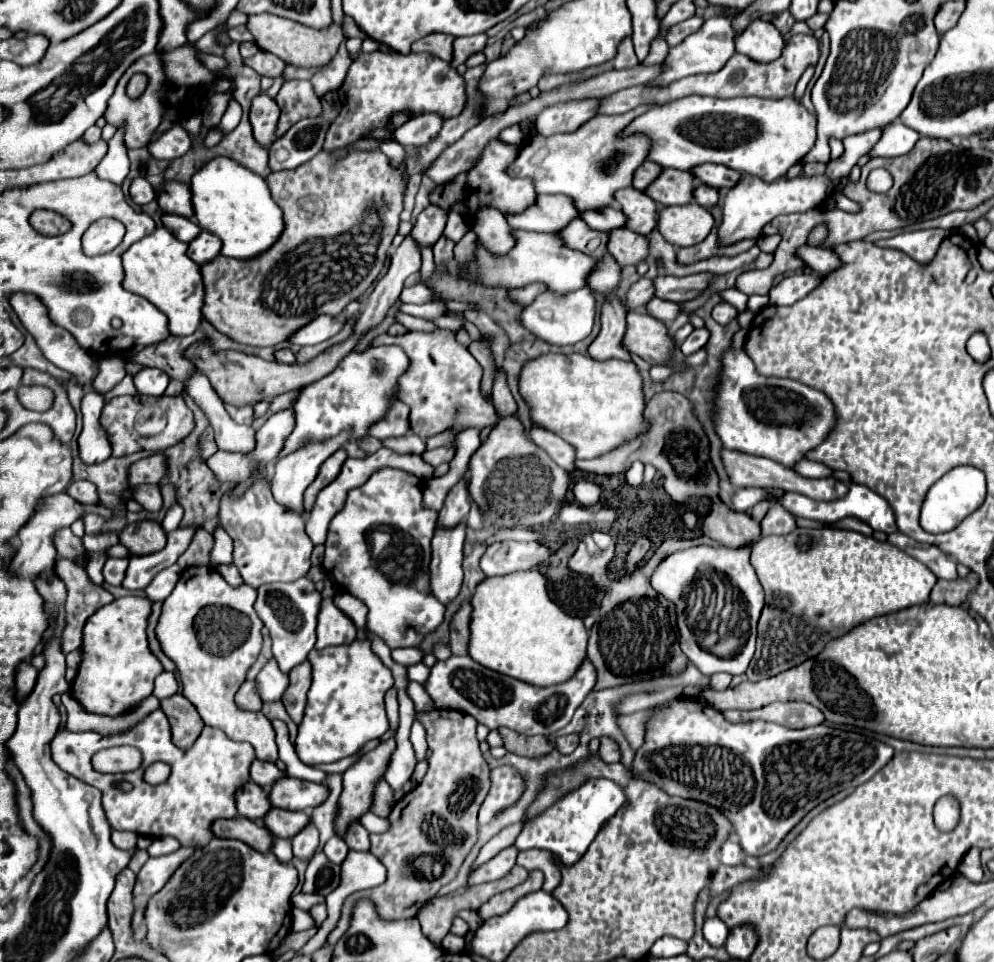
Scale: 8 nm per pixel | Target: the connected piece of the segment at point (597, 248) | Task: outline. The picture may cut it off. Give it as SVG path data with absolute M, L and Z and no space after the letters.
M580 218L570 220L568 226L564 226L558 232L558 238L562 238L568 248L580 250L592 258L600 258L606 252L606 242L608 242L606 232L598 232L598 230L588 228L586 222L582 222Z

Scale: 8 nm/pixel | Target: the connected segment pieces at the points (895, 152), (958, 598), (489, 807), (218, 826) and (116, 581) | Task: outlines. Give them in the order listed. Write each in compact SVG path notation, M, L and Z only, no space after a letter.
M896 120L886 126L882 138L870 150L870 156L884 156L884 158L902 156L902 154L908 154L918 140L920 140L920 134L916 130L904 126L900 120Z
M970 572L966 578L956 580L938 580L936 586L930 592L930 600L934 604L950 604L950 606L962 606L968 598L968 594L978 586L978 574Z
M498 766L492 770L492 788L480 808L480 824L488 824L496 814L514 806L524 794L524 778L512 766Z
M242 816L218 818L216 822L212 822L210 830L216 838L240 840L240 842L246 842L250 848L258 850L258 852L268 852L270 846L272 846L272 840L274 840L266 826L262 826L254 820L242 818Z
M108 558L104 564L104 580L112 586L120 586L128 568L126 558Z

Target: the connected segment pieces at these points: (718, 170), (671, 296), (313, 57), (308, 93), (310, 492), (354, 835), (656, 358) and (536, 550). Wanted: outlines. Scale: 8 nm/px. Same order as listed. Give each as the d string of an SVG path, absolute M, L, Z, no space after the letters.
M700 164L700 166L694 166L690 172L694 174L696 180L700 180L702 184L714 186L716 190L732 188L742 176L740 172L736 172L732 168L726 168L722 164Z
M692 274L684 278L676 276L658 276L654 278L656 298L670 300L670 302L684 302L700 296L710 284L714 276L712 274Z
M272 14L250 16L248 30L252 32L252 36L256 38L256 44L262 50L272 52L282 62L286 62L290 66L298 66L298 68L314 68L314 66L328 64L334 58L340 42L344 40L344 32L342 32L342 28L338 24L332 24L328 28L324 28L324 30L314 30L314 28L308 28L308 26L296 24L292 20L276 18Z
M284 80L276 102L282 110L276 136L284 136L290 126L304 118L316 118L322 114L320 98L314 94L312 84L308 80Z
M340 448L336 454L332 454L332 458L328 458L328 460L324 462L324 466L320 468L316 480L314 480L314 482L306 488L306 492L304 492L304 512L310 512L310 510L314 508L316 494L318 494L324 486L328 486L328 484L340 474L340 468L342 468L342 464L344 464L346 458L348 458L348 456L346 456L346 450Z
M354 820L342 840L352 848L352 850L370 850L370 840L368 840L368 830L360 824L360 820Z
M638 312L626 314L626 334L622 348L640 356L650 366L664 364L674 354L674 342L668 336L666 324Z
M496 542L482 554L480 568L486 576L512 574L516 570L538 568L548 556L548 548L538 542Z

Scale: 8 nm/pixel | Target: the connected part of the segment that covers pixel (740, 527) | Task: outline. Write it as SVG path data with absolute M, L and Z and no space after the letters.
M714 500L710 506L710 512L706 514L706 518L702 520L702 532L710 538L714 538L716 542L720 542L722 546L748 546L754 544L760 534L758 534L758 522L746 514L746 512L736 512L732 508L728 508L724 502Z

